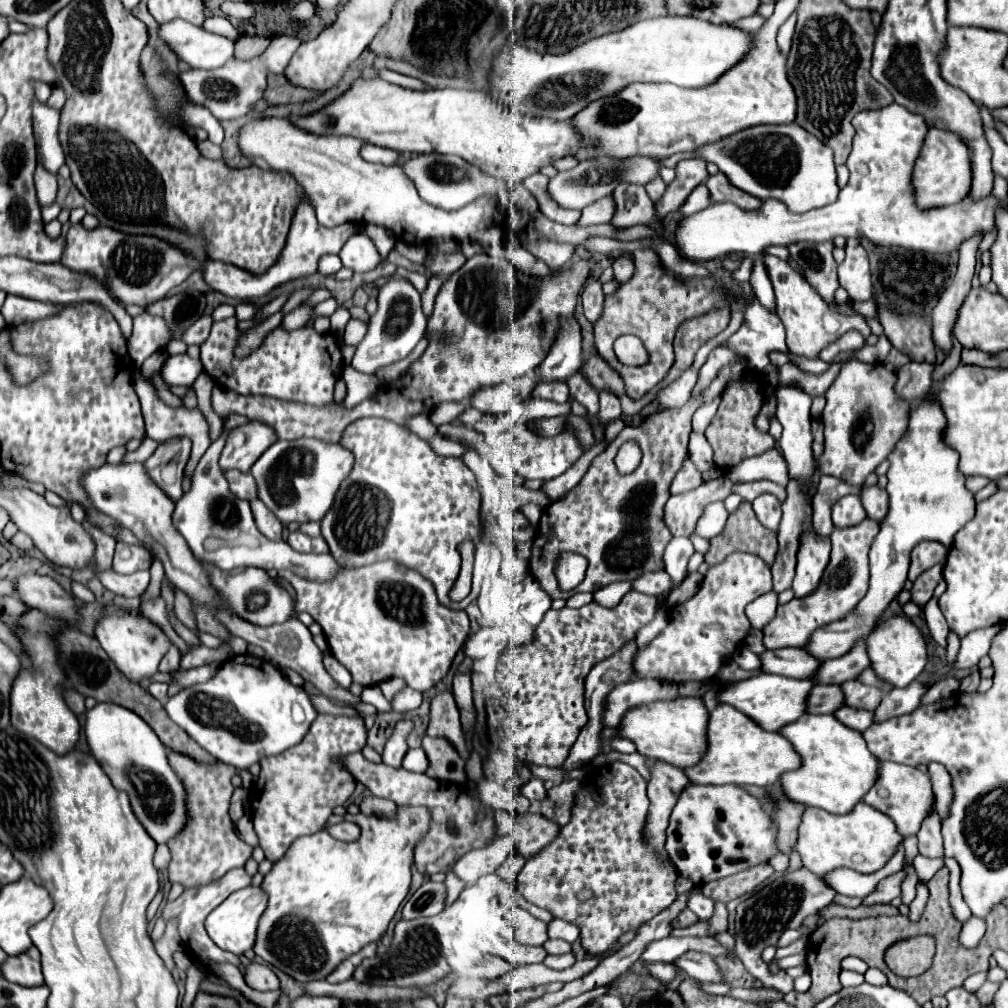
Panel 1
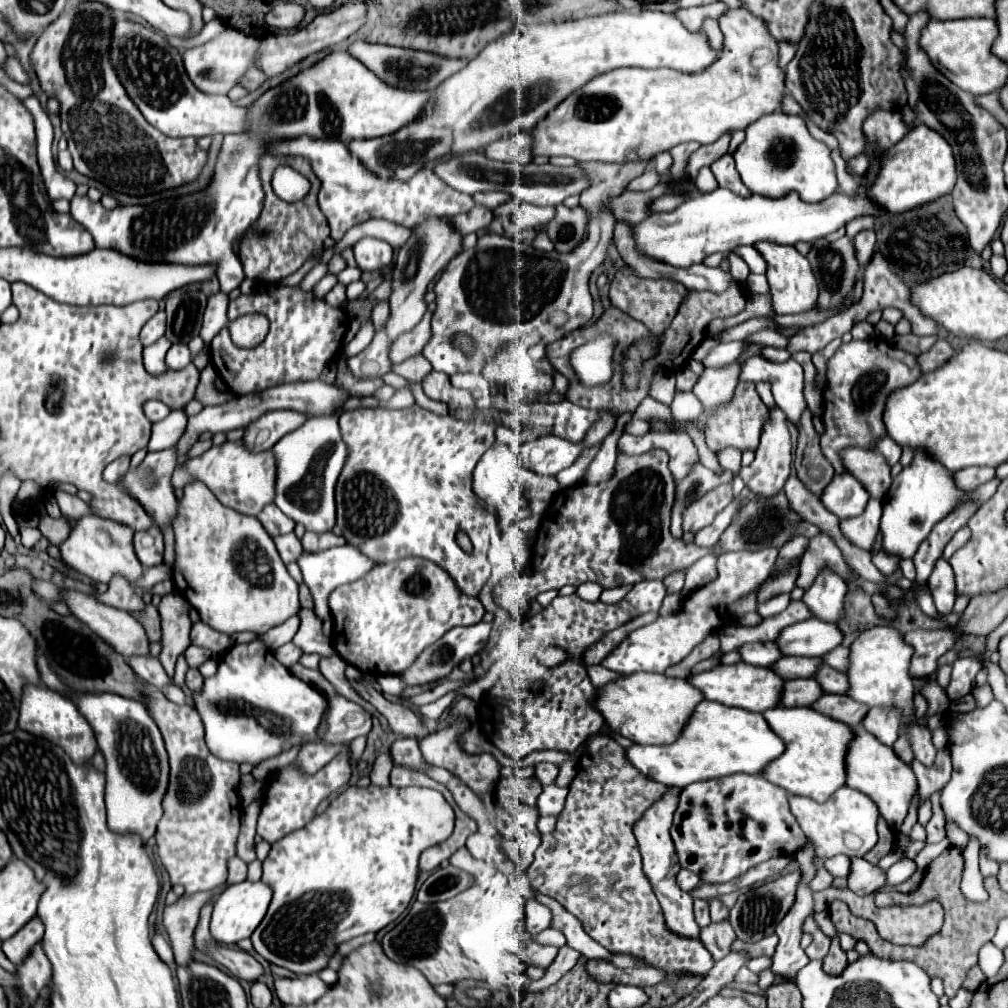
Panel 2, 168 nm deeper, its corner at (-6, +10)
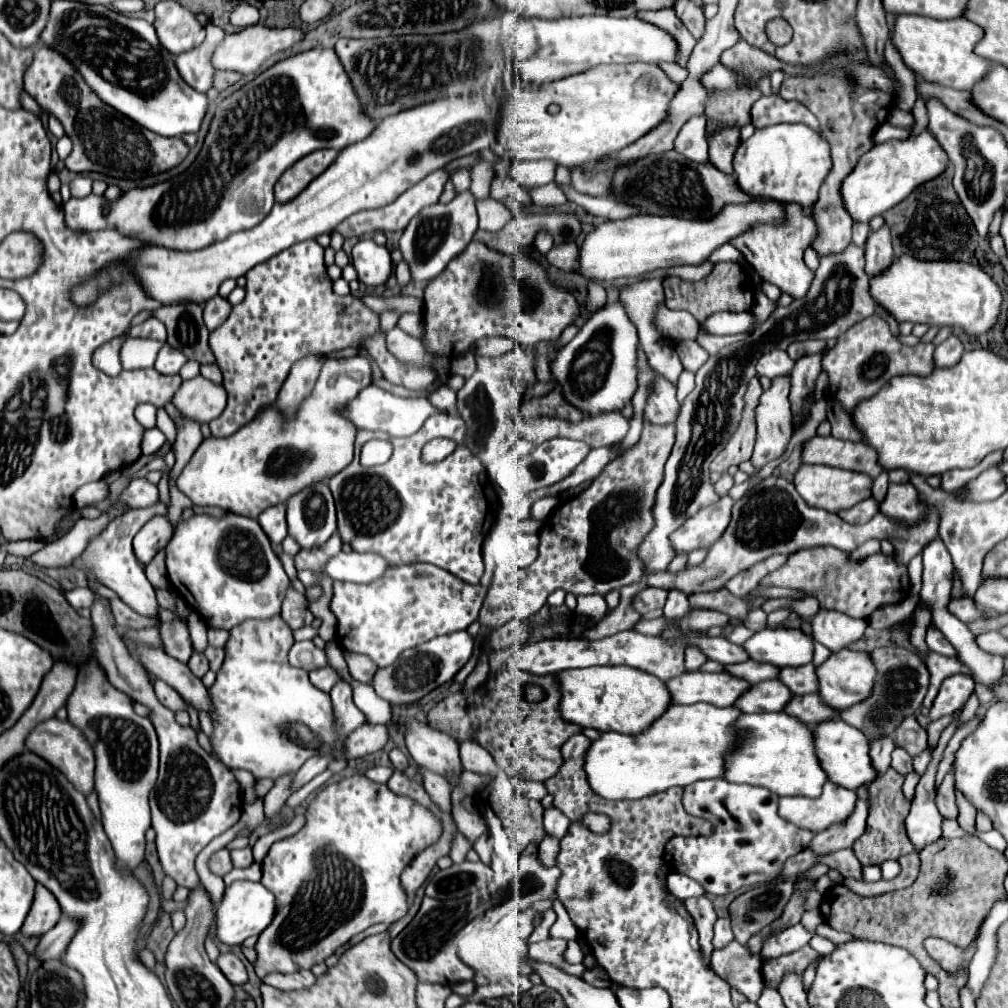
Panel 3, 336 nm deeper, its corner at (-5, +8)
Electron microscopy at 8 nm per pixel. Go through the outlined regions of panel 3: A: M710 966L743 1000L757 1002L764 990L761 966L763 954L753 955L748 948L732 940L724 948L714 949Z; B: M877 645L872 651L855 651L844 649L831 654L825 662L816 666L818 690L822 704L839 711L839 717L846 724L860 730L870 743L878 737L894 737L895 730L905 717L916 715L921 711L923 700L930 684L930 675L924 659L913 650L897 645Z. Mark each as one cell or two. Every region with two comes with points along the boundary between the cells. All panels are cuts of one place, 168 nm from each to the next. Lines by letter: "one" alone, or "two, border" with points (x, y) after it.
A: one
B: two, border (868, 651), (867, 653), (875, 669), (871, 693), (860, 702), (839, 711)

